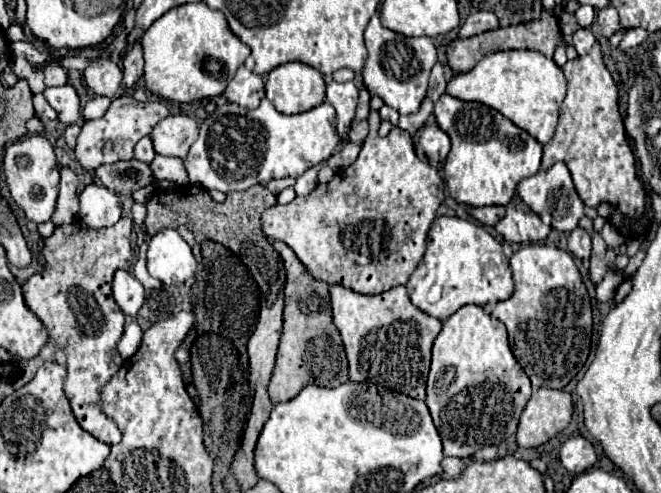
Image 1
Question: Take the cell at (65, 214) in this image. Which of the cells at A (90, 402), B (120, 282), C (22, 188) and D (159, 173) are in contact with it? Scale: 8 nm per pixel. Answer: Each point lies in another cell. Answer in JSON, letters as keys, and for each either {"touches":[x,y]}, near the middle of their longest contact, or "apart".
{"A":{"touches":[68,222]},"B":"apart","C":{"touches":[58,192]},"D":"apart"}

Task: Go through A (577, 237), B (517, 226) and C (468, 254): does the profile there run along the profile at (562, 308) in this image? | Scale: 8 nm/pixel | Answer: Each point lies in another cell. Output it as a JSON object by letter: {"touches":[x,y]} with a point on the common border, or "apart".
{"A":{"touches":[570,253]},"B":{"touches":[531,243]},"C":{"touches":[512,280]}}

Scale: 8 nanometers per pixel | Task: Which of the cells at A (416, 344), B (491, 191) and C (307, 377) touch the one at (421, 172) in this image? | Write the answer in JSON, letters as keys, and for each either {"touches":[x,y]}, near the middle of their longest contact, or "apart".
{"A":{"touches":[366,294]},"B":{"touches":[443,180]},"C":{"touches":[301,262]}}

